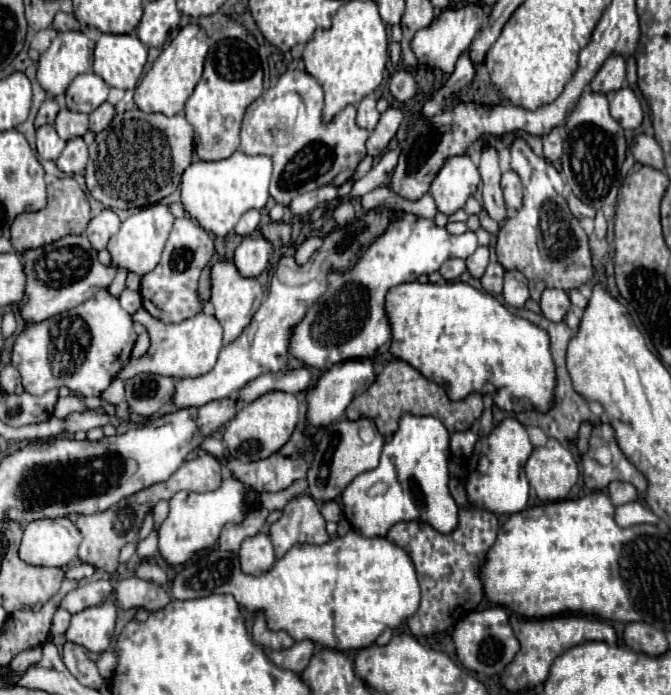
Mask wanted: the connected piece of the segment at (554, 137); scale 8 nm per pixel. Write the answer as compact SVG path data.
M552 130L548 136L544 136L544 158L556 162L560 156L562 156L562 138L558 130Z

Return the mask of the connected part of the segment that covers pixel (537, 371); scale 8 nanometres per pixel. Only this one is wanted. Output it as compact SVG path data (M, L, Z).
M460 280L444 284L404 282L388 290L386 316L392 328L390 354L414 366L428 380L444 386L450 400L462 400L472 392L490 394L496 406L508 412L544 412L544 408L552 404L556 374L548 348L548 334L532 322L510 314L492 294L480 292Z

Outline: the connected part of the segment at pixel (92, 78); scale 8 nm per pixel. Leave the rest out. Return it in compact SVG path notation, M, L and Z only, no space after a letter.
M86 72L76 76L76 80L72 80L72 84L68 86L66 106L72 108L74 112L90 114L100 104L106 102L108 92L110 86L100 76L96 76L94 72Z

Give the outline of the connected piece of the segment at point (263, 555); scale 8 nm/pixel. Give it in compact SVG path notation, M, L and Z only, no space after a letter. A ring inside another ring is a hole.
M258 532L250 538L246 538L240 546L238 556L240 556L240 564L242 564L244 572L248 572L248 574L266 572L268 568L272 568L272 564L276 560L270 536L264 532Z

